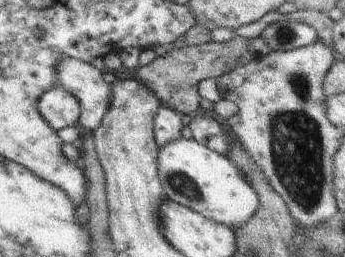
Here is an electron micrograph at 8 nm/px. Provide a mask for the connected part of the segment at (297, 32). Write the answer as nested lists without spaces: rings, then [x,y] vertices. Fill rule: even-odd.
[[[281,20],[267,25],[260,36],[273,51],[292,51],[321,40],[322,35],[306,23]]]

